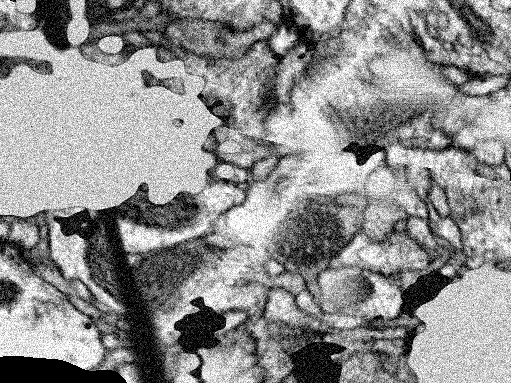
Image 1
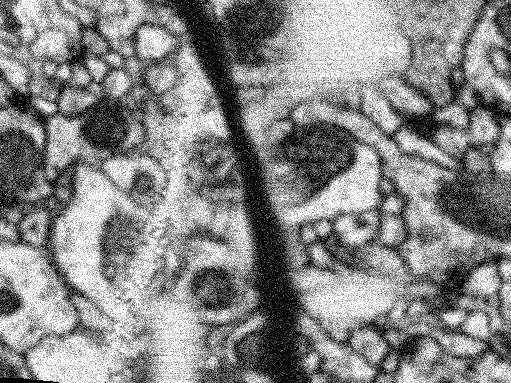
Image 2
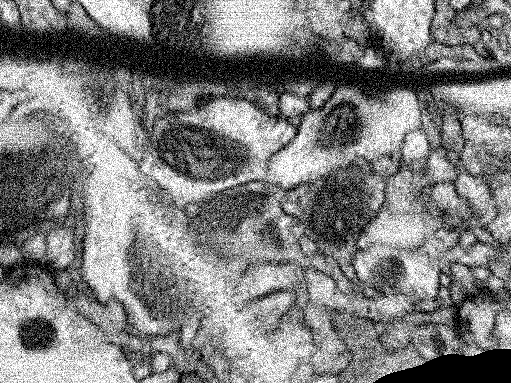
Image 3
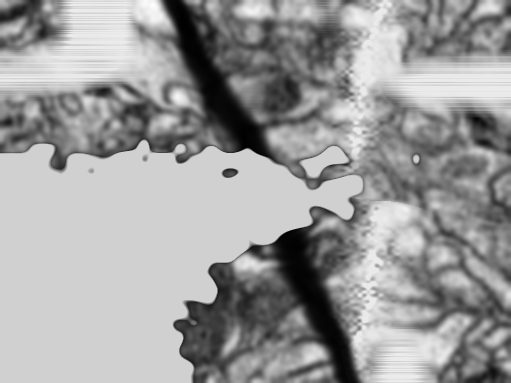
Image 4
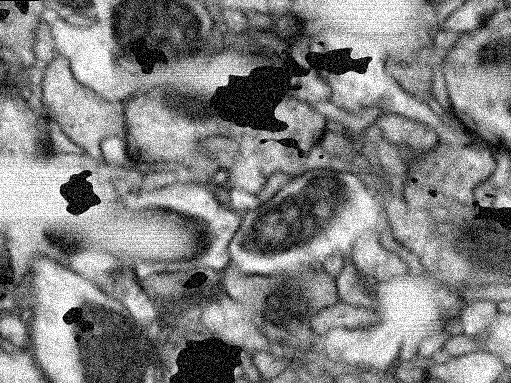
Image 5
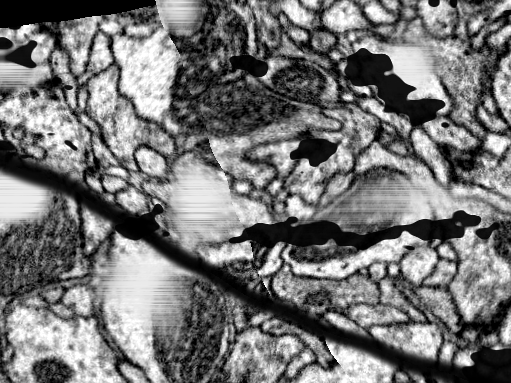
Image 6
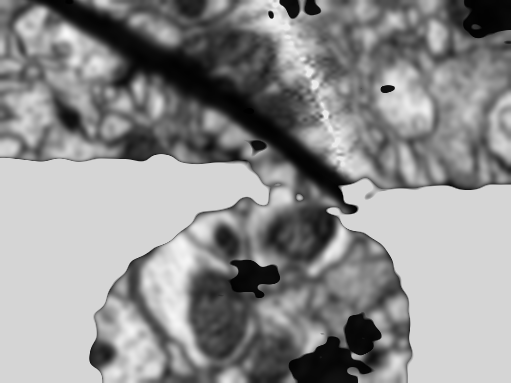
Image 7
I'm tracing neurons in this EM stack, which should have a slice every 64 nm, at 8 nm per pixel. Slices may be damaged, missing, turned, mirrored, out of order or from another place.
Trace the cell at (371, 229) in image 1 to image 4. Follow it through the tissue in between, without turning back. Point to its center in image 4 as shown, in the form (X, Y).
(400, 286)

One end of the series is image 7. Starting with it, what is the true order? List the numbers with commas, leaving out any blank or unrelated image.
7, 2, 6, 5, 4, 3, 1

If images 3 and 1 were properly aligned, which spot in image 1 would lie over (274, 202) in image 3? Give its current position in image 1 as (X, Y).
(233, 256)

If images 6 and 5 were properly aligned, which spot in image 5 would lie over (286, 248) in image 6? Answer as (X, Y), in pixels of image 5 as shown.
(235, 238)

